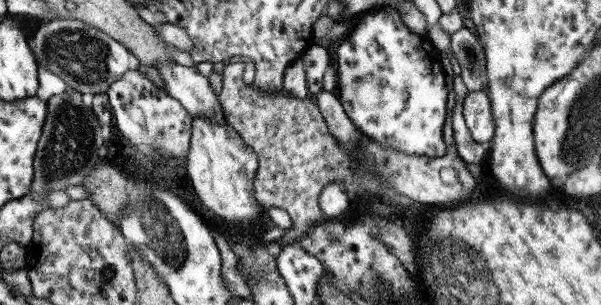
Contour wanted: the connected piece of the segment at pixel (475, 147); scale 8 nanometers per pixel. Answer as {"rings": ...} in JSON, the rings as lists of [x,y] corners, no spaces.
{"rings":[[[464,99],[458,100],[452,110],[450,123],[453,125],[455,149],[464,163],[482,163],[487,146],[476,142],[464,121]]]}

